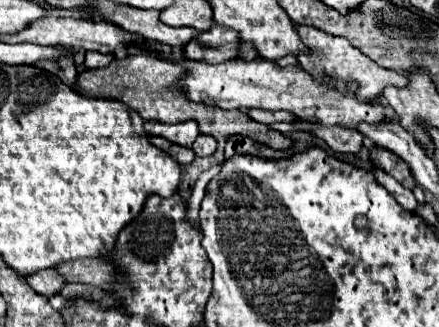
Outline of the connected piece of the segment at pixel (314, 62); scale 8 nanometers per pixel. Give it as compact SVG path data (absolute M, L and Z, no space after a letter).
M300 25L300 27L296 27L296 31L298 31L302 43L310 49L310 53L298 53L296 55L300 67L304 71L312 71L314 77L322 77L322 73L330 75L338 87L344 87L346 81L356 81L360 85L360 89L358 89L360 99L378 99L378 95L384 91L386 85L404 87L408 83L408 79L402 73L380 67L370 57L362 55L356 47L352 47L344 37L334 37L330 33L318 31L316 27L308 27L308 25Z

